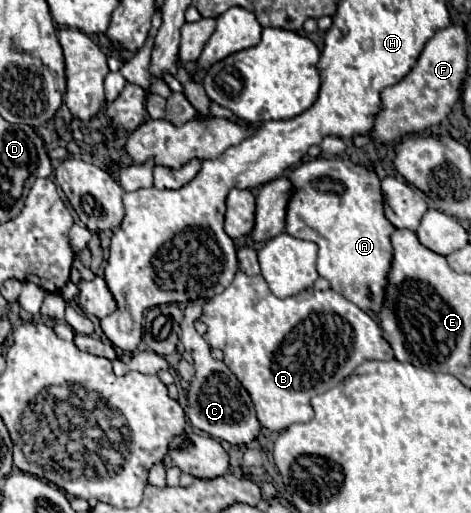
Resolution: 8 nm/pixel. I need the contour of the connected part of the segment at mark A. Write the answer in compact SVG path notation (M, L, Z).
M313 158L303 162L299 168L291 170L289 180L295 186L295 194L287 208L287 226L285 230L303 240L311 240L319 246L319 258L317 258L317 272L319 276L327 278L331 288L339 294L343 294L347 300L357 304L365 312L379 314L385 298L385 286L387 286L387 274L391 270L393 260L393 246L391 246L391 234L395 226L385 218L383 212L383 194L379 186L379 178L373 170L365 166L357 166L351 160L343 158Z

